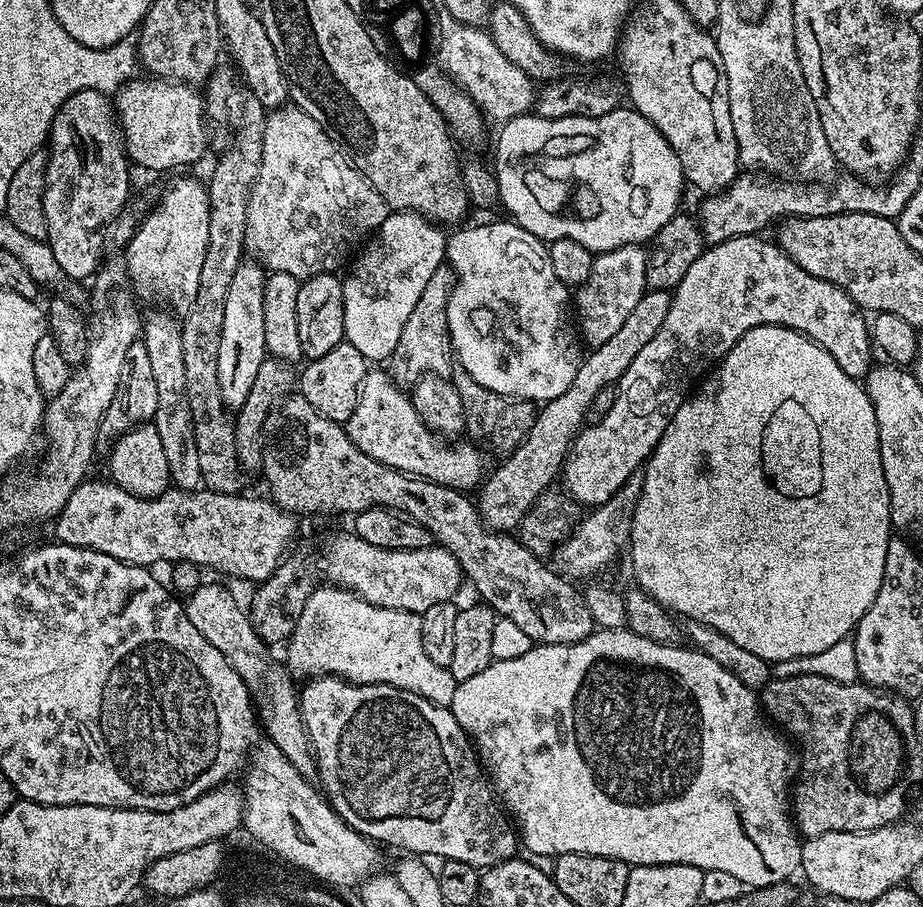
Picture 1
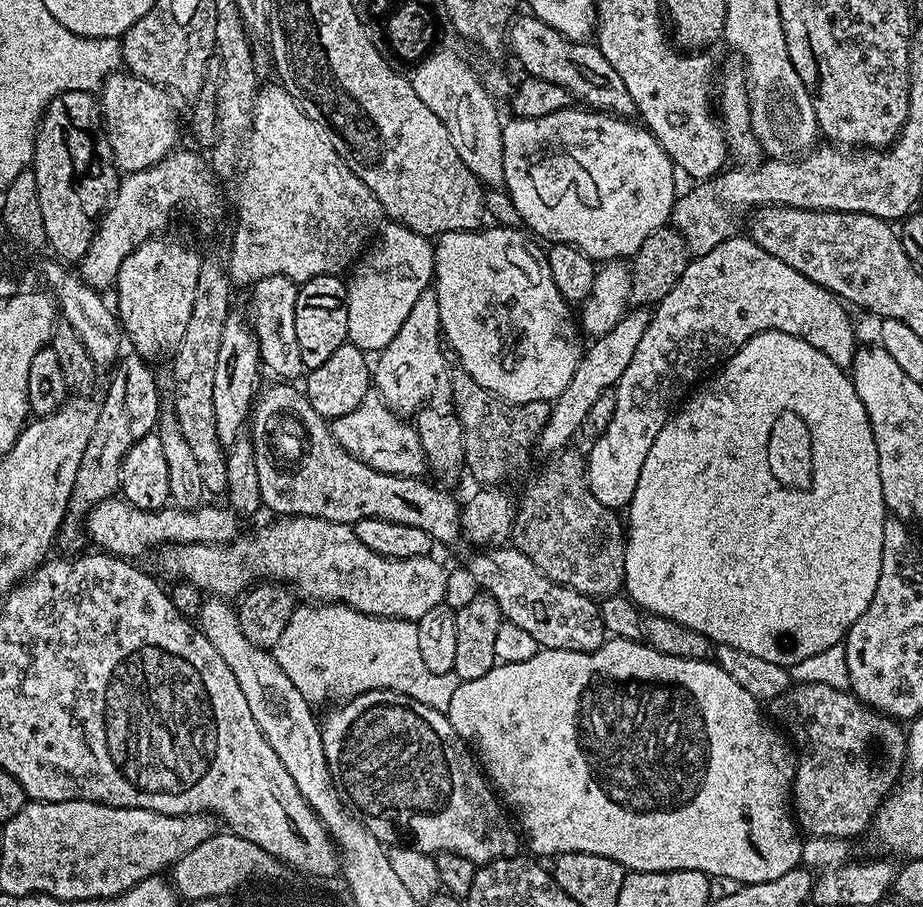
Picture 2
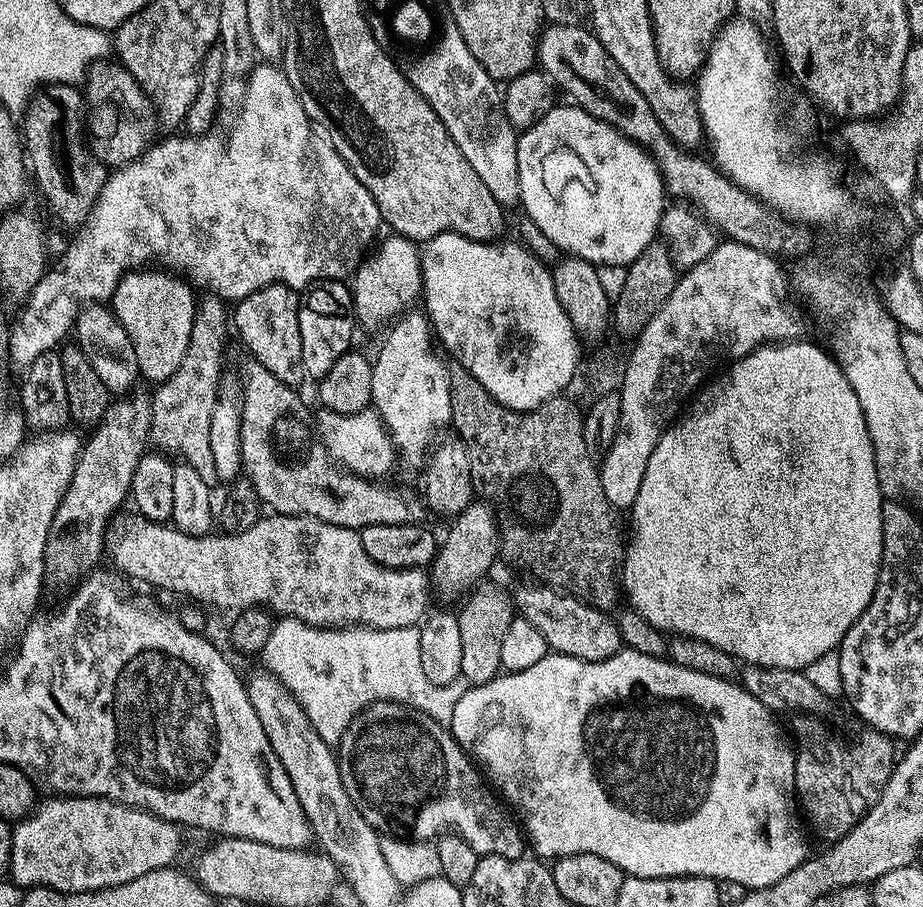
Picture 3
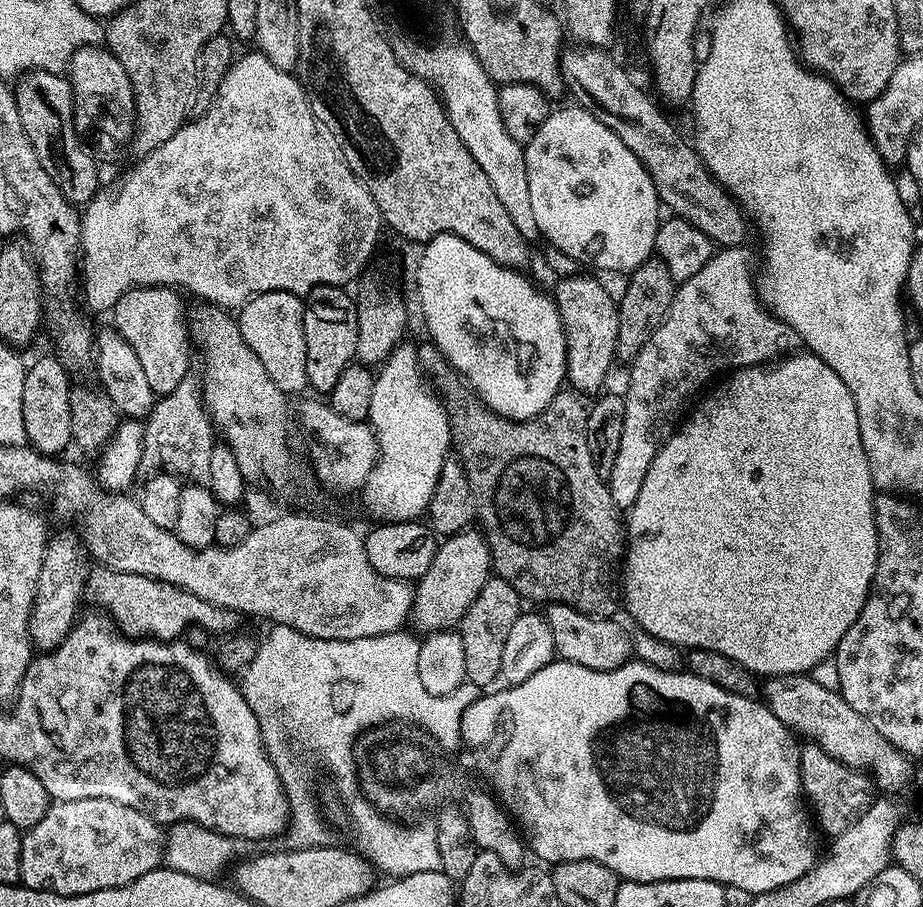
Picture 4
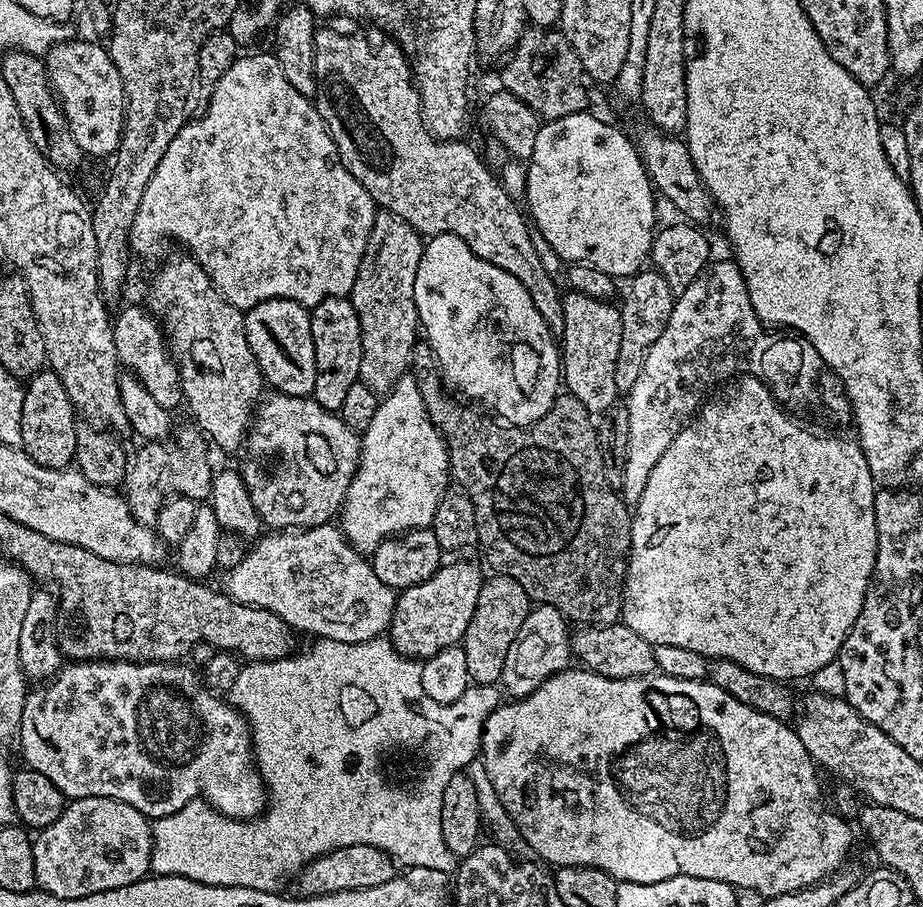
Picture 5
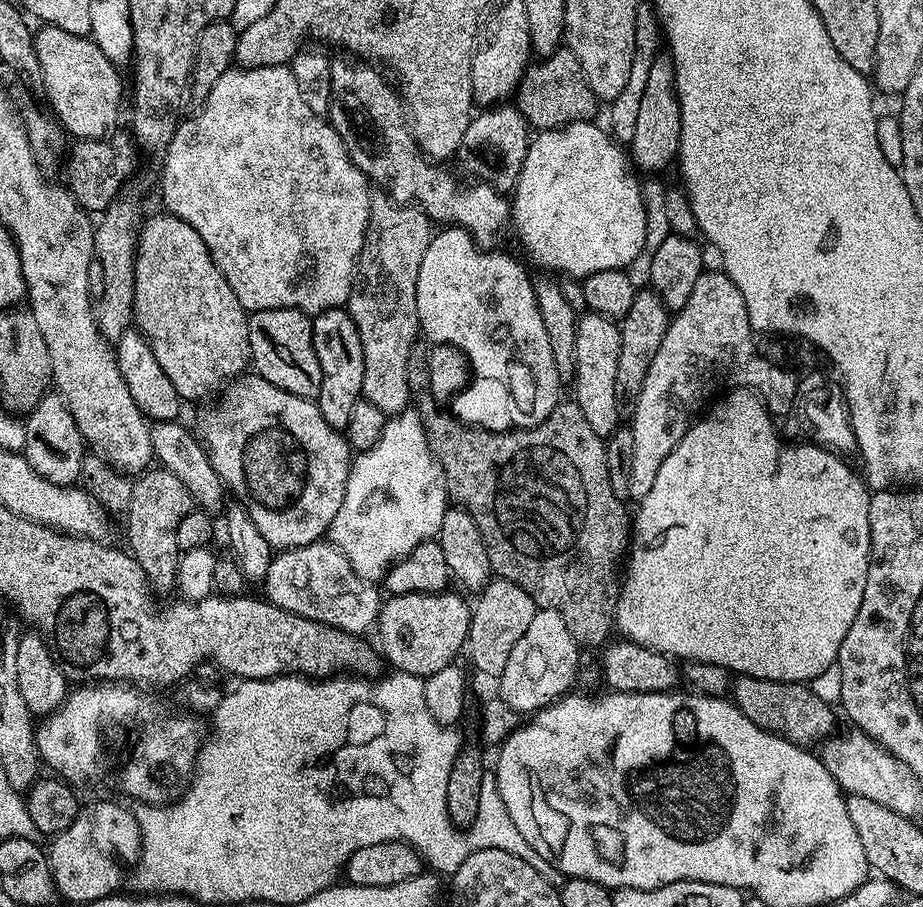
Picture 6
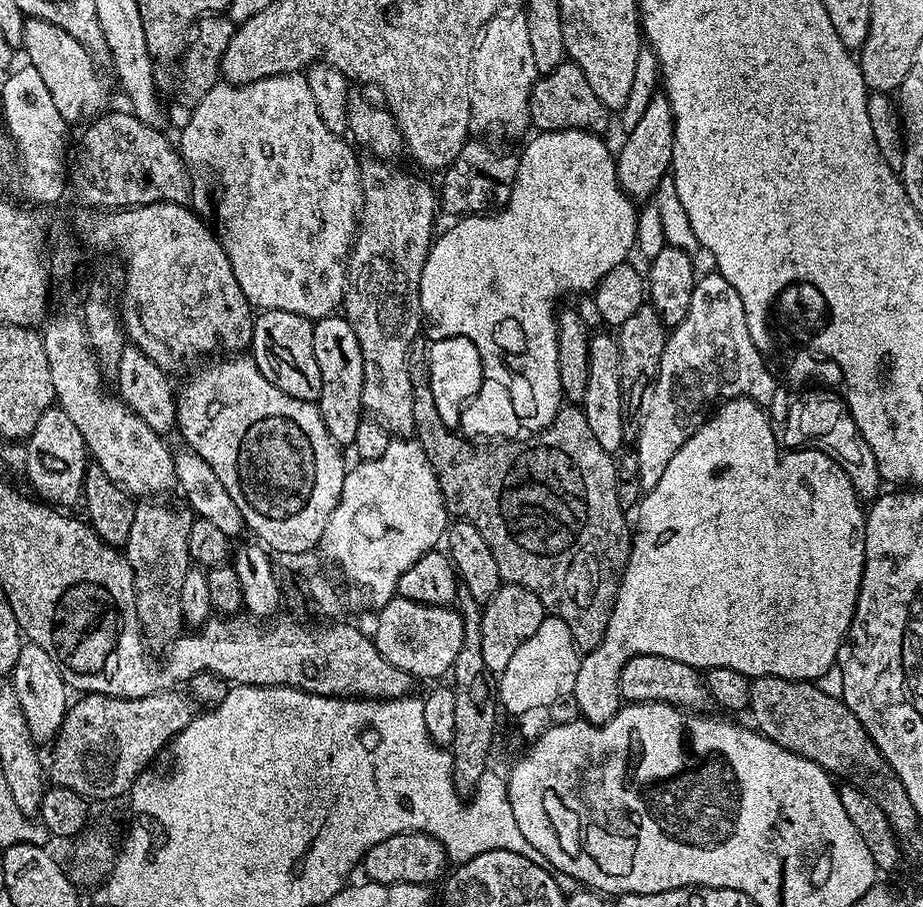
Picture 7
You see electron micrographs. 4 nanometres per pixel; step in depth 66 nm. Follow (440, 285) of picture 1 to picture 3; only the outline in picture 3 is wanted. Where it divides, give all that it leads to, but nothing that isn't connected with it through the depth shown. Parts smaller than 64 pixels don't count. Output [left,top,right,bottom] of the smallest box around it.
[371,310,452,469]

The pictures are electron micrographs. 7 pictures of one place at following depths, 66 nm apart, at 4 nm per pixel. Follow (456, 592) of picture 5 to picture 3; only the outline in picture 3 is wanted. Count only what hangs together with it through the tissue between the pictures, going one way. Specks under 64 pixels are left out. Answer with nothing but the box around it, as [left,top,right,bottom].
[430,502,501,596]

